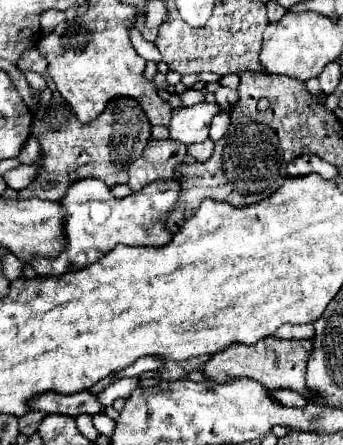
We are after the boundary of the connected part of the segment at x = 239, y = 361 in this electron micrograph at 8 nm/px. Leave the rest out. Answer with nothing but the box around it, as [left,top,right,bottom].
[203,337,315,399]

